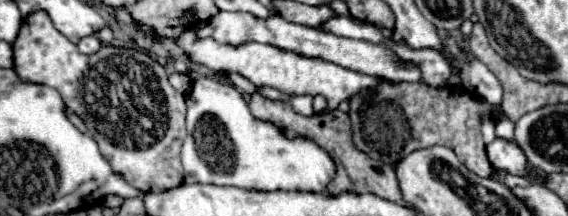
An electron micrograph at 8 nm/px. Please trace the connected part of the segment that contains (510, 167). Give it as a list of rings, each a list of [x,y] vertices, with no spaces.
[[[494,138],[490,144],[486,144],[486,154],[494,170],[506,170],[508,174],[528,178],[526,166],[530,164],[526,154],[522,154],[522,148],[516,142],[506,142],[504,138]]]

